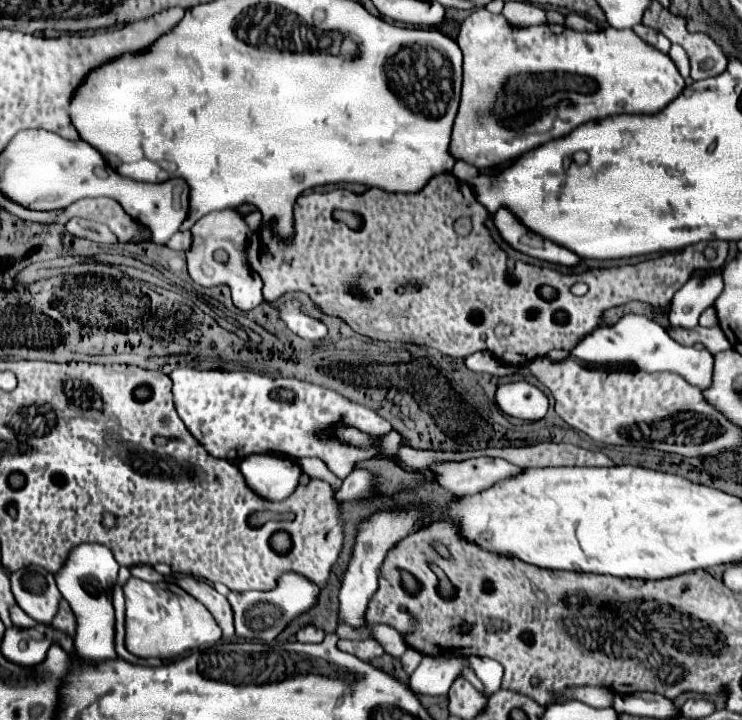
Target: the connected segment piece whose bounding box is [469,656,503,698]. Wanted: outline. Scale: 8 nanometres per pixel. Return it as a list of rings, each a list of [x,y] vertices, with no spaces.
[[[471,656],[471,658],[469,658],[469,662],[471,662],[471,666],[475,668],[477,678],[479,678],[479,680],[483,682],[483,686],[485,686],[485,698],[489,698],[493,692],[497,692],[497,690],[501,688],[503,668],[501,668],[495,660]]]

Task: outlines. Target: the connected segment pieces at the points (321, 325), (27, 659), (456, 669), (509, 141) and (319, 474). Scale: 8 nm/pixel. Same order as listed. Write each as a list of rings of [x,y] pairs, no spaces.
[[[291,298],[283,304],[279,304],[275,310],[279,312],[281,320],[287,324],[287,328],[293,334],[297,334],[305,340],[319,340],[319,338],[327,336],[327,324],[305,314],[301,310],[301,302],[297,298]]]
[[[37,624],[27,630],[9,628],[9,630],[5,630],[1,652],[5,658],[9,658],[15,664],[35,666],[45,658],[47,650],[53,644],[59,644],[63,650],[73,652],[71,636],[67,636],[61,630],[55,630],[53,626]]]
[[[425,656],[421,664],[409,678],[409,686],[415,694],[425,696],[445,696],[451,682],[461,674],[461,664],[457,658],[445,656]]]
[[[479,8],[463,20],[457,44],[463,52],[463,92],[453,124],[451,154],[477,168],[489,168],[517,158],[539,148],[547,140],[567,136],[585,122],[617,114],[661,112],[661,108],[673,102],[685,88],[679,70],[667,56],[671,42],[661,32],[643,24],[633,26],[633,30],[603,28],[597,32],[575,32],[567,26],[553,24],[515,28],[509,26],[501,14]]]
[[[301,458],[297,460],[297,464],[301,466],[301,470],[305,474],[309,474],[311,478],[319,478],[319,480],[325,480],[329,482],[335,490],[341,486],[341,480],[337,476],[333,476],[333,472],[329,472],[329,468],[319,460],[319,458]]]

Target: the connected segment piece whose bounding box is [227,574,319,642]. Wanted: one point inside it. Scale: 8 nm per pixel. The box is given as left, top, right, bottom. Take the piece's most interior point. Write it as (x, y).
(258, 615)

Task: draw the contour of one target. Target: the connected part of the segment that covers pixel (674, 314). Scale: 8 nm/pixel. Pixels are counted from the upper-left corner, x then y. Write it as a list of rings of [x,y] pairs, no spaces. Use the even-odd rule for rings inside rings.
[[[721,274],[693,276],[689,284],[685,284],[673,296],[669,322],[677,328],[695,328],[701,312],[713,306],[721,292],[723,292]]]

